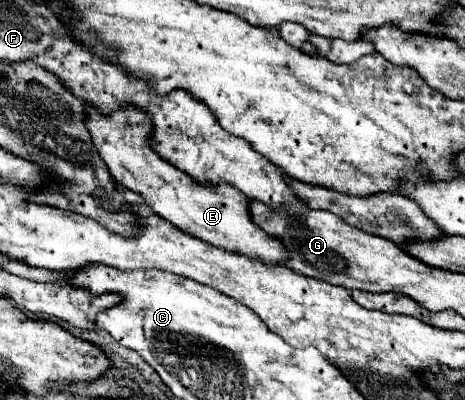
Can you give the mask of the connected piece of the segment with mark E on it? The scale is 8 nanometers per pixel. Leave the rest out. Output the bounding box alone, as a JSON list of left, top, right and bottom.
[87,106,289,264]

